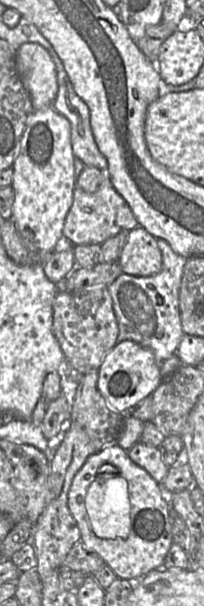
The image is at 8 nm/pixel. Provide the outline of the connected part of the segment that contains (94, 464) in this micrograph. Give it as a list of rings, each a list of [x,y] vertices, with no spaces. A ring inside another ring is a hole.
[[[111,444],[90,455],[76,473],[68,492],[68,508],[80,531],[80,542],[94,551],[119,579],[140,580],[152,570],[163,568],[164,559],[173,543],[168,503],[161,495],[158,484],[143,468],[136,465],[127,451]],[[98,474],[118,474],[127,482],[130,501],[130,532],[127,538],[104,539],[93,532],[87,513],[86,494]]]

